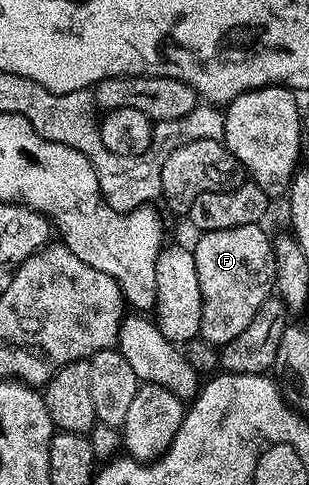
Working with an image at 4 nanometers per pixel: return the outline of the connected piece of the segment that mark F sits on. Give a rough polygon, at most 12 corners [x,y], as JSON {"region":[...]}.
{"region":[[264,226],[207,231],[192,248],[200,338],[235,341],[275,291]]}

